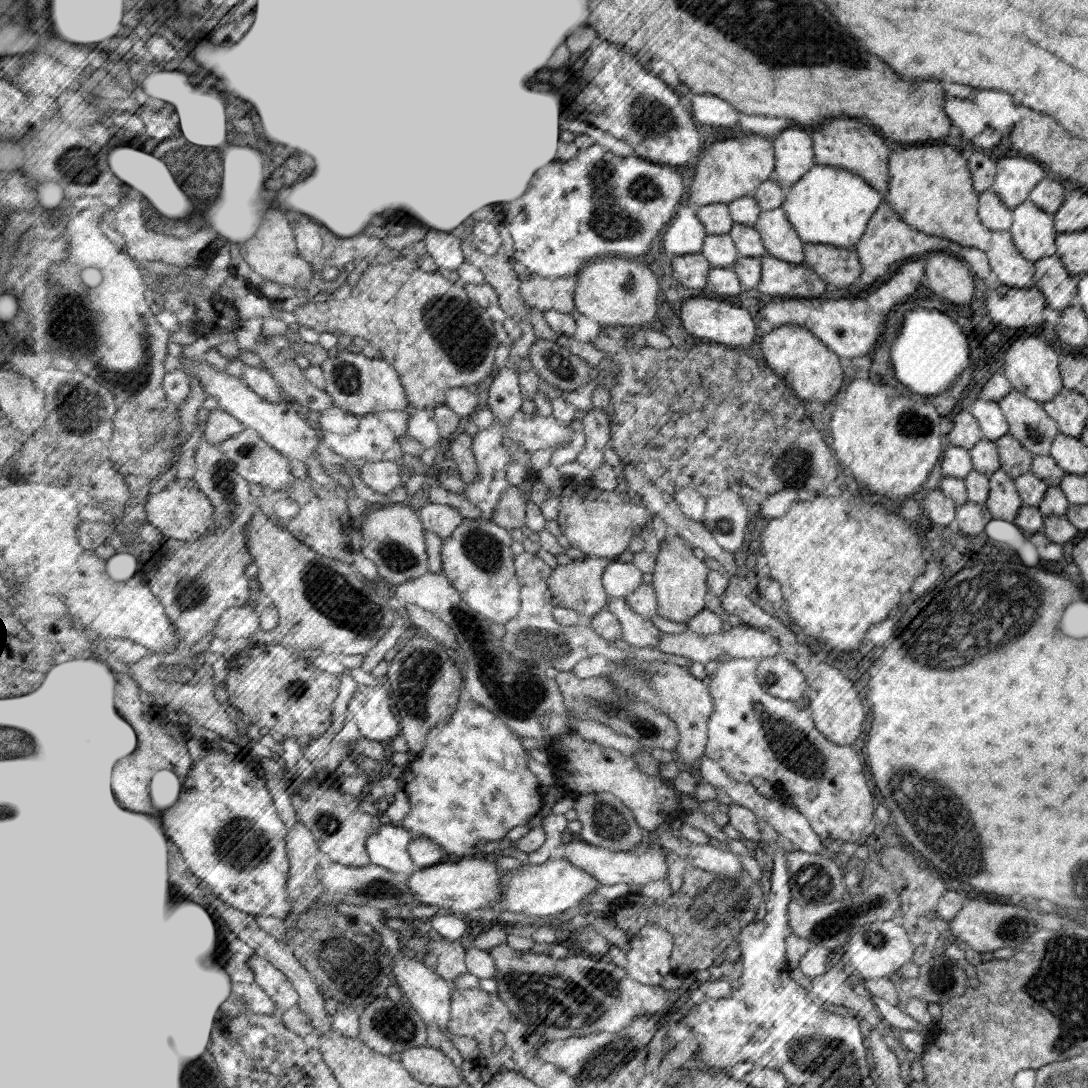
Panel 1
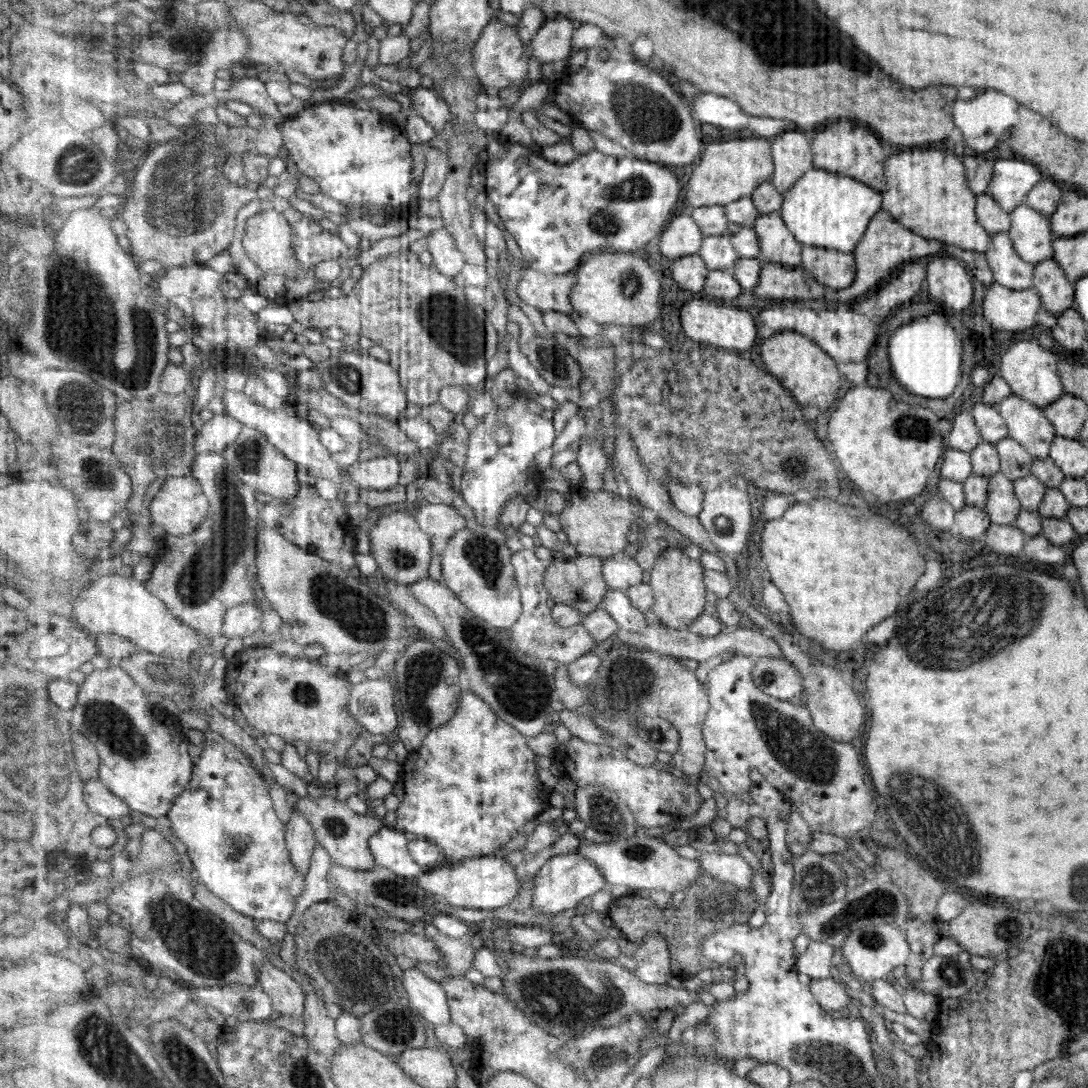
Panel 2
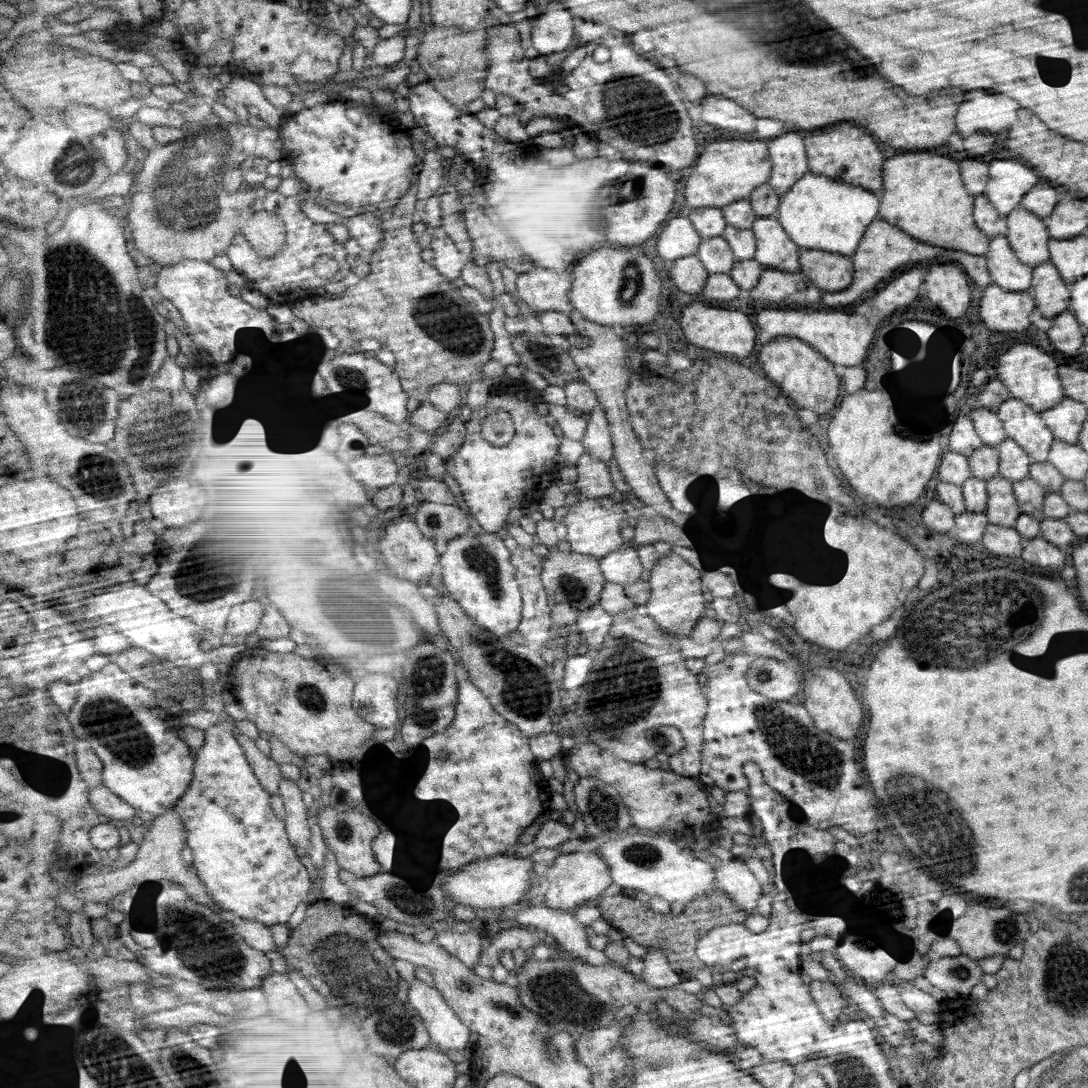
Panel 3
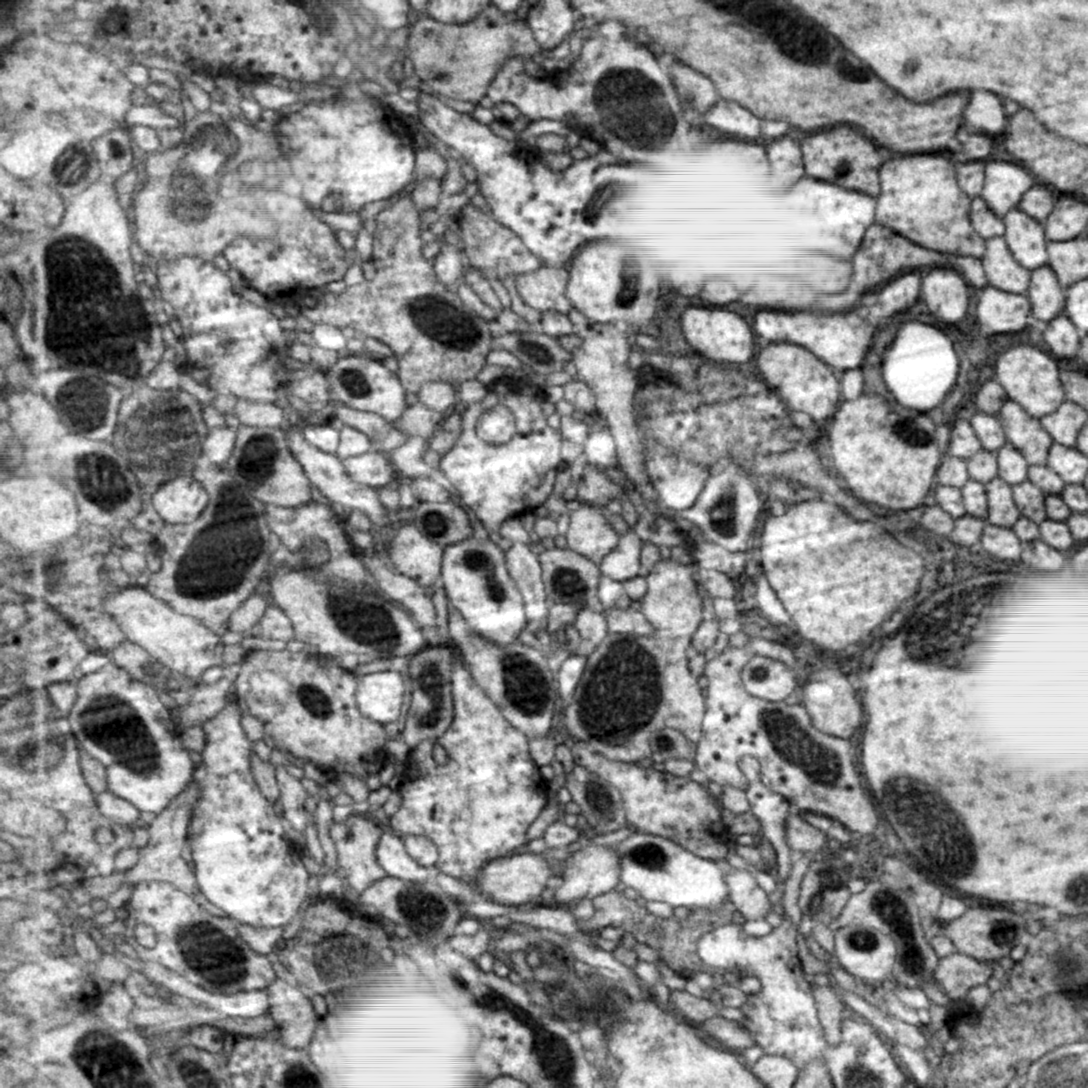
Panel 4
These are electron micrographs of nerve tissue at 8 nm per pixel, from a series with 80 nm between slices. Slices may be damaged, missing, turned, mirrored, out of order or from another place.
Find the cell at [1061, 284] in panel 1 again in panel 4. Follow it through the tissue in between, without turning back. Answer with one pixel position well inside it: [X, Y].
[1048, 300]

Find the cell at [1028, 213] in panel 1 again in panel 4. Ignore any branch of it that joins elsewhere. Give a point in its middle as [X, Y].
[1025, 237]

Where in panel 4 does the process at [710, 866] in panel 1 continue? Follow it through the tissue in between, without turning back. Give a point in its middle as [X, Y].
[753, 901]

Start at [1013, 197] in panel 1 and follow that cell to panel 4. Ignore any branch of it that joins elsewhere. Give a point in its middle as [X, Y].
[1004, 185]

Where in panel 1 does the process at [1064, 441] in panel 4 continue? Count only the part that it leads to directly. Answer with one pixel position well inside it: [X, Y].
[1070, 410]

